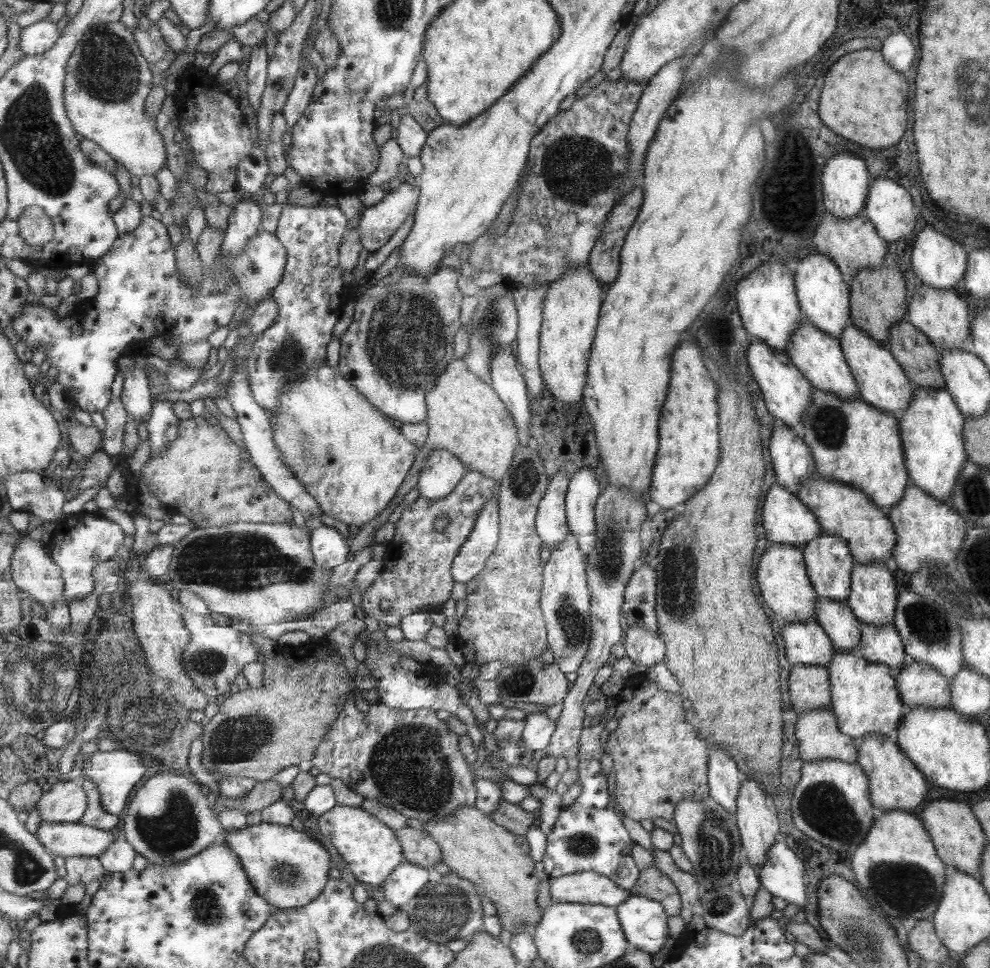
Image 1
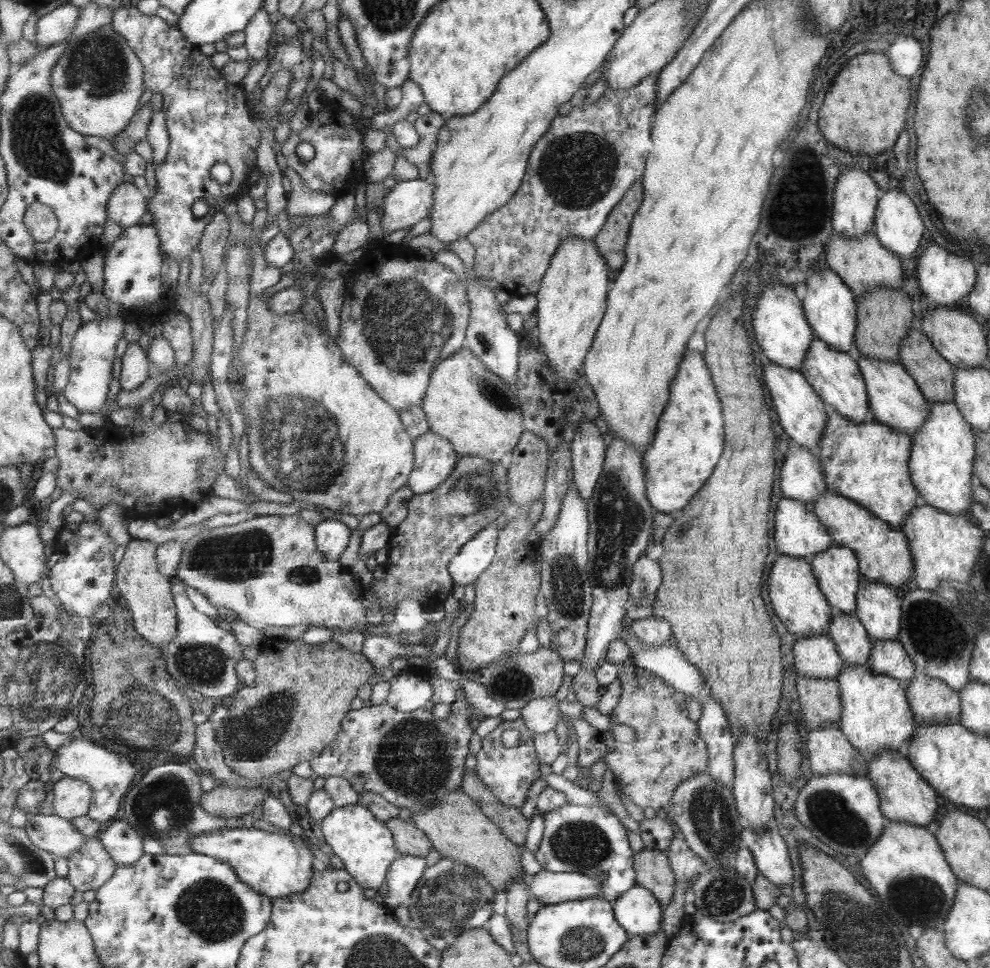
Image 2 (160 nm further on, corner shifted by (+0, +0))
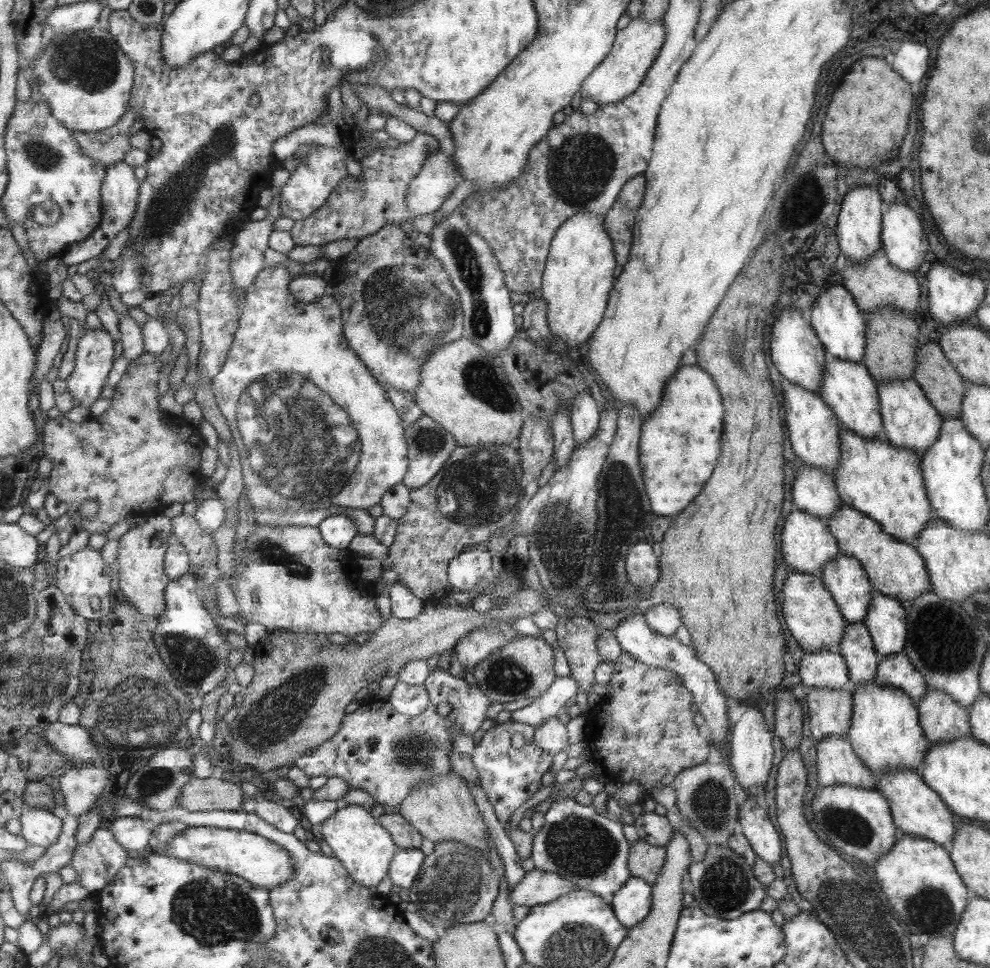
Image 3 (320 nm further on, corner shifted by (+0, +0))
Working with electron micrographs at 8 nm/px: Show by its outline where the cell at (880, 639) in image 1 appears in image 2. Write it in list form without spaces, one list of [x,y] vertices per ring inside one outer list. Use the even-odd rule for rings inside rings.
[[[872,641],[867,666],[876,674],[888,675],[907,684],[915,670],[913,663],[898,641]]]

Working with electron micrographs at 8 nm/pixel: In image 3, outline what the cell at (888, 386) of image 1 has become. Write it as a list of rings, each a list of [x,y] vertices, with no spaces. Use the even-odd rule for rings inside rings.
[[[913,378],[877,382],[876,389],[880,399],[880,414],[883,416],[882,437],[895,447],[914,449],[921,457],[940,436],[943,419]]]

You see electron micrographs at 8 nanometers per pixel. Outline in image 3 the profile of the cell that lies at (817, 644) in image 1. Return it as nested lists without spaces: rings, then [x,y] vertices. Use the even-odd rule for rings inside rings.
[[[827,650],[805,654],[800,660],[798,673],[802,685],[808,688],[845,690],[851,684],[844,657]]]

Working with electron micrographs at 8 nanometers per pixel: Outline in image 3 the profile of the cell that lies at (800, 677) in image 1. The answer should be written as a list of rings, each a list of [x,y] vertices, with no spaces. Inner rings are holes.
[[[809,687],[809,690],[805,698],[812,738],[819,741],[835,735],[847,740],[852,718],[851,688],[829,690]]]

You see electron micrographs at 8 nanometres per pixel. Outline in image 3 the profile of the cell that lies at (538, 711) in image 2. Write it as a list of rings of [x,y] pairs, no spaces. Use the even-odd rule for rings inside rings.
[[[571,676],[557,677],[549,690],[529,705],[511,712],[511,720],[537,726],[557,716],[563,704],[578,693],[577,681]]]

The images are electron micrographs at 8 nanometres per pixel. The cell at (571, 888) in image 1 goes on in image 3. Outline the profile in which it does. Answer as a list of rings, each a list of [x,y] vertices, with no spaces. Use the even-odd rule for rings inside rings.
[[[534,868],[509,892],[509,900],[511,906],[534,907],[556,901],[561,895],[572,892],[575,888],[572,882],[561,878],[560,874]]]

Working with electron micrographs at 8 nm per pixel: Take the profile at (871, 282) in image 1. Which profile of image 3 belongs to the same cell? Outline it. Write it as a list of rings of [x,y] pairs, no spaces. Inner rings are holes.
[[[879,307],[873,313],[867,314],[865,338],[867,344],[864,350],[864,360],[862,364],[868,369],[868,373],[876,382],[888,382],[888,380],[907,380],[911,379],[916,372],[916,349],[917,343],[917,324],[903,316],[901,311],[891,307]]]

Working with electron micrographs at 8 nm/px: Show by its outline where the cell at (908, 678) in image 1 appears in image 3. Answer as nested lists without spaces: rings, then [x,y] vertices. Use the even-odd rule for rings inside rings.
[[[926,690],[922,700],[918,701],[917,710],[920,711],[920,726],[924,727],[925,738],[934,745],[972,734],[967,708],[943,690]]]

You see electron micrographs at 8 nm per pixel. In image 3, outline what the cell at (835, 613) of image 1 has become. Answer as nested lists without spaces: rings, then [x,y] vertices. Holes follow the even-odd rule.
[[[847,622],[839,654],[847,663],[848,677],[851,679],[849,688],[874,680],[880,656],[876,653],[875,644],[863,623]]]

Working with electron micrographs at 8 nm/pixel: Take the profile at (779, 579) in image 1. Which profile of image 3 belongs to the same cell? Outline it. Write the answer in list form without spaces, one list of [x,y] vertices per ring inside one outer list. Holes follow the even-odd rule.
[[[789,568],[783,581],[781,600],[783,620],[804,654],[815,654],[823,650],[839,653],[847,621],[820,577],[797,573]]]

